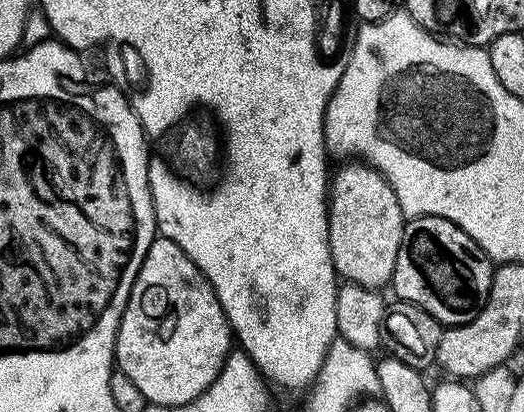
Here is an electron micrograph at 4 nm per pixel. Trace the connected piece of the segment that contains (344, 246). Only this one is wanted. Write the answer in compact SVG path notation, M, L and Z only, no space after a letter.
M350 160L338 171L333 171L332 181L328 186L328 244L332 252L332 264L339 279L355 282L364 288L386 288L391 285L396 256L400 256L400 240L404 236L407 219L400 208L400 200L396 200L396 192L392 184L375 166L365 160Z

